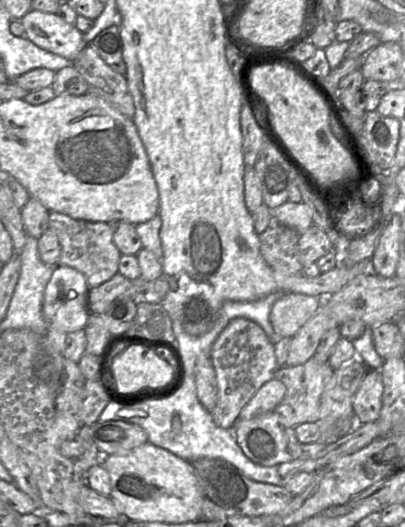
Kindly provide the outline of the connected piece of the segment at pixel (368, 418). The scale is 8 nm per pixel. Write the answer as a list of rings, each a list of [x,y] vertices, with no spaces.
[[[368,369],[353,397],[353,411],[357,424],[374,422],[382,407],[383,383],[379,370]]]

